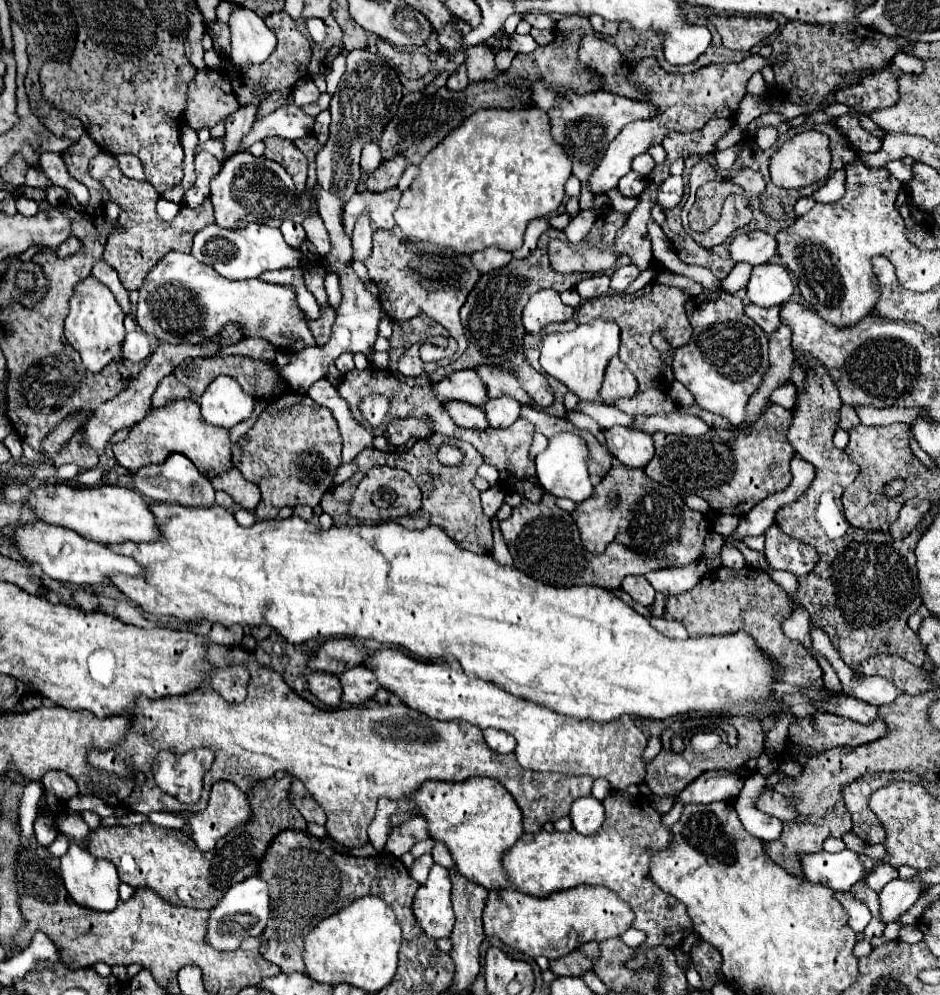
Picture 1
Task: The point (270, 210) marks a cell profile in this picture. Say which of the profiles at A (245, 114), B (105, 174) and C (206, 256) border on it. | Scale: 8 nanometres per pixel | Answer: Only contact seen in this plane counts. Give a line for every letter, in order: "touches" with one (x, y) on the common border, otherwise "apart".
A: touches (225, 150)
B: touches (213, 208)
C: touches (243, 224)

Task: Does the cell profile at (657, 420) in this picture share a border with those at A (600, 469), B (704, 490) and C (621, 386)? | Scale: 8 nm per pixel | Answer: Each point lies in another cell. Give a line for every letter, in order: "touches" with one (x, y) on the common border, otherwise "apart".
A: apart
B: touches (679, 433)
C: apart

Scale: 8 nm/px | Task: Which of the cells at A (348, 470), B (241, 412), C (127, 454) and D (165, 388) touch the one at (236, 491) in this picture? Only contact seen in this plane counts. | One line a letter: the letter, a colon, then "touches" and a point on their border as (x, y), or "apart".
A: apart
B: apart
C: touches (221, 473)
D: apart

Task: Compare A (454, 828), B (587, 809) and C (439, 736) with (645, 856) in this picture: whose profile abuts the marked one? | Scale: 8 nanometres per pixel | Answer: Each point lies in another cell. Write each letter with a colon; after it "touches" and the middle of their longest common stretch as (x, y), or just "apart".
A: touches (502, 859)
B: touches (598, 829)
C: touches (534, 831)

